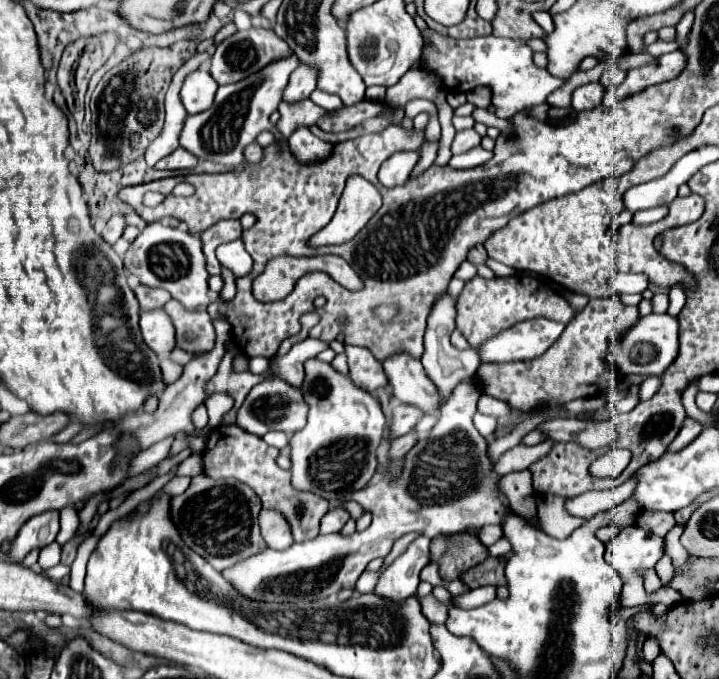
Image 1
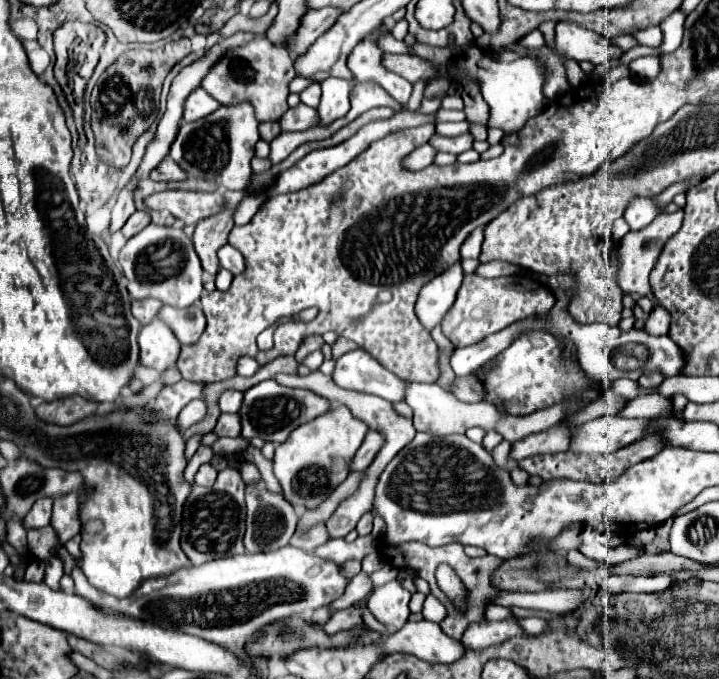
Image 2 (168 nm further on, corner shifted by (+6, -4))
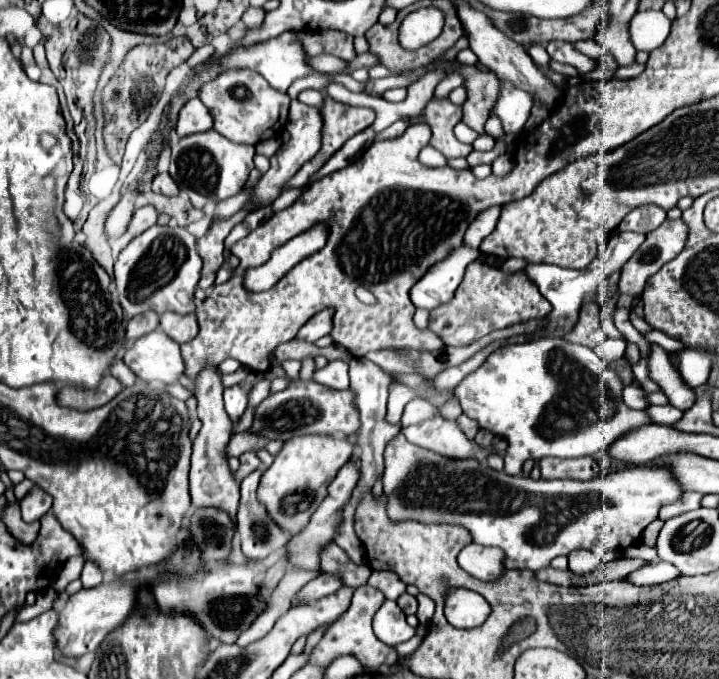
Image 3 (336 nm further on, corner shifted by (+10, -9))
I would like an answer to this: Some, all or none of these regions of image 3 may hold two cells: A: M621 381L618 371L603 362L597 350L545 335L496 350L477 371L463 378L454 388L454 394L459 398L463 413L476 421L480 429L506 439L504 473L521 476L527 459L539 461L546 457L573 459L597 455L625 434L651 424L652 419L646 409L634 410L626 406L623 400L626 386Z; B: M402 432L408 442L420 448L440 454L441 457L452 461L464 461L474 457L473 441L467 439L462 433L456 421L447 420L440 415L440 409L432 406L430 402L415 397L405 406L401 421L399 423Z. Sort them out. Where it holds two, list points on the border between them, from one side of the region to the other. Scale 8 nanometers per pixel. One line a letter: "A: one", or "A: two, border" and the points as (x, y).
A: one
B: two, border (439, 415), (436, 414), (426, 420), (401, 428)

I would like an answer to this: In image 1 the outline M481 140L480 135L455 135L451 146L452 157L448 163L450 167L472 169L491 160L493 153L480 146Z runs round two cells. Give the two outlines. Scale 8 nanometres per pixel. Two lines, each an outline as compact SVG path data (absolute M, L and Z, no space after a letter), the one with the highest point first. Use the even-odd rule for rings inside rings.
M455 135L451 146L452 155L459 155L480 146L481 140L480 135Z
M483 146L474 147L465 153L452 155L449 165L453 169L472 169L491 160L493 153L486 151Z

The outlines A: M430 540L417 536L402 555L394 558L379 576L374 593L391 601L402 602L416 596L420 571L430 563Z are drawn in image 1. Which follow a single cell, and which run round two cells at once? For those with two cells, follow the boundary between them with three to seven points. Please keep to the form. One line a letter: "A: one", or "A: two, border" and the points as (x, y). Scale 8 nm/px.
A: one

